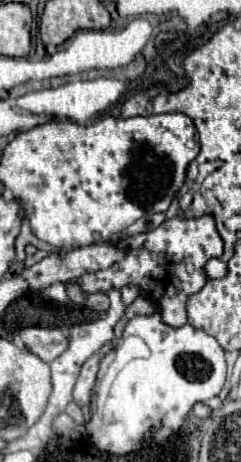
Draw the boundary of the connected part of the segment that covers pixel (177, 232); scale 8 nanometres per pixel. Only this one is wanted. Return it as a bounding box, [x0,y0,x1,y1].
[78,216,224,328]

